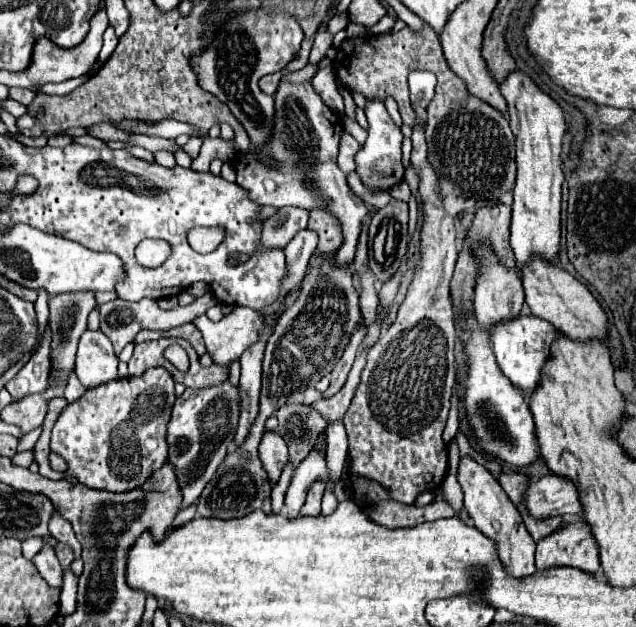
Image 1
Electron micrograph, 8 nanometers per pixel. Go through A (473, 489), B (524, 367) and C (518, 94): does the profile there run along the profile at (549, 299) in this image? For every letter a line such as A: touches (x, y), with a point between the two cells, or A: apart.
A: apart
B: touches (543, 319)
C: touches (541, 257)

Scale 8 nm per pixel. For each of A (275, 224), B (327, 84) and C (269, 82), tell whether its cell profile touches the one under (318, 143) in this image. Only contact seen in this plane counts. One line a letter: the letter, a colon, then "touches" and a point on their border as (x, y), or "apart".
A: touches (294, 206)
B: touches (323, 101)
C: touches (277, 89)

